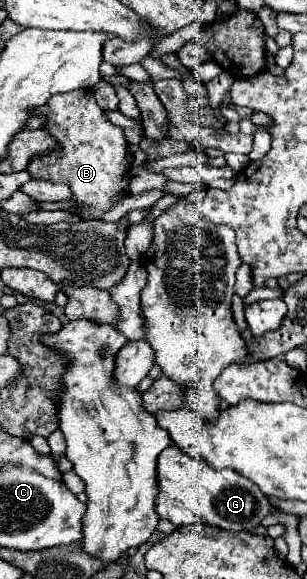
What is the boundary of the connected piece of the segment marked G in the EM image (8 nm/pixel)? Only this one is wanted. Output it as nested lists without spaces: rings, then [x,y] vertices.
[[[169,446],[157,458],[157,514],[175,526],[189,524],[209,524],[231,532],[251,532],[261,526],[263,518],[279,512],[267,498],[261,494],[259,486],[249,482],[245,476],[235,470],[213,470],[203,458],[185,454],[177,446]]]

